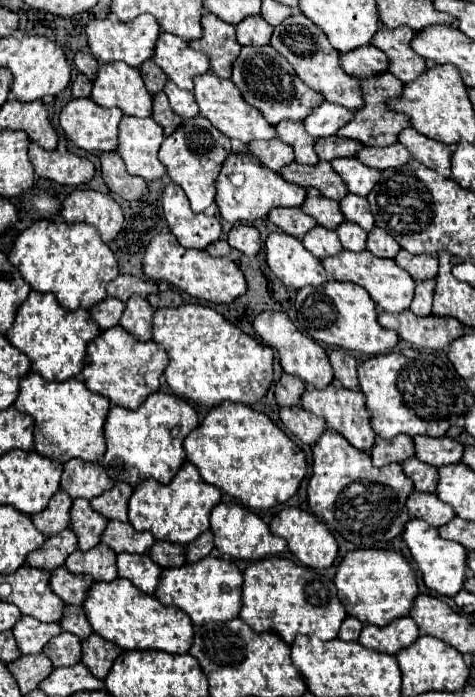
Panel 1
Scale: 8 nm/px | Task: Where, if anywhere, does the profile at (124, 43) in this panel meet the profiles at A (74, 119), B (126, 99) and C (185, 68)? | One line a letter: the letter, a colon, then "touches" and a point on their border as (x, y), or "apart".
A: apart
B: touches (120, 60)
C: touches (154, 44)

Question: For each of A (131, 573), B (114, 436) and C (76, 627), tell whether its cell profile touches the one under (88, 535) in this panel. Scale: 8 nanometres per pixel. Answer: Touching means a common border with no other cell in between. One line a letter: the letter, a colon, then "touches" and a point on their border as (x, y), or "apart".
A: apart
B: apart
C: apart

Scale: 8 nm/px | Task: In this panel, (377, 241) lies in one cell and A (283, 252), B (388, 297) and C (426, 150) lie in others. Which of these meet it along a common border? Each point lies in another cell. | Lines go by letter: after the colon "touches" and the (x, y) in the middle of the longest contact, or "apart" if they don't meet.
A: apart
B: touches (378, 256)
C: apart

